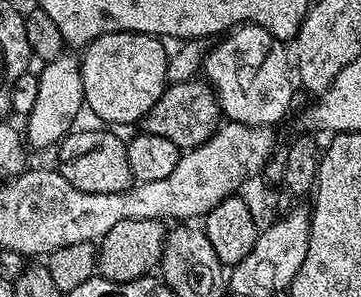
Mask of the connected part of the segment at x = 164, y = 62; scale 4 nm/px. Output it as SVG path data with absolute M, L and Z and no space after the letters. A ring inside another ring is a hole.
M132 32L105 34L89 42L81 51L80 59L85 109L91 110L102 121L99 123L114 128L126 126L129 122L141 123L168 85L166 73L170 54L166 46L163 39L152 34Z

